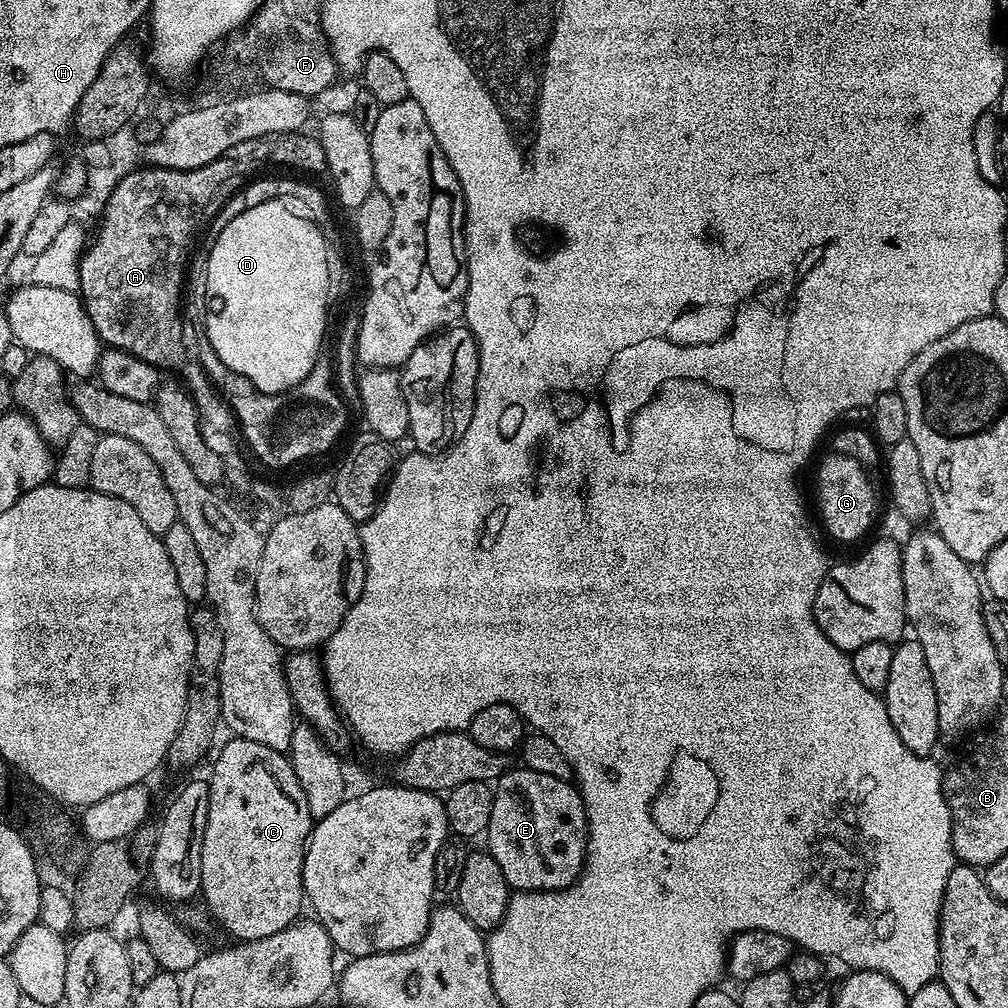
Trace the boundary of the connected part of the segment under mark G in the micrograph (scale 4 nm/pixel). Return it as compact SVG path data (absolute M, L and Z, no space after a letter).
M829 451L816 468L816 504L820 507L820 520L824 528L836 540L860 540L872 528L876 520L876 492L872 489L869 469L846 454Z

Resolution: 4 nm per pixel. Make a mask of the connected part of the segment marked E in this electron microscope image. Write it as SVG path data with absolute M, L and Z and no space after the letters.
M523 766L509 767L494 784L486 839L486 850L494 862L502 866L509 889L517 892L560 892L580 877L588 854L588 819L584 799L569 781L550 774L538 774Z

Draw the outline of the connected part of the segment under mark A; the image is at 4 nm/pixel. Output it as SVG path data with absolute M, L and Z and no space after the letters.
M228 155L221 156L220 159L210 162L206 166L198 166L194 170L174 170L173 168L153 168L151 166L137 166L132 171L125 174L117 185L114 186L113 192L106 202L103 213L99 217L100 229L96 232L96 237L91 237L90 243L84 249L84 255L80 257L80 291L78 293L83 301L86 314L90 316L91 322L94 324L94 330L100 336L101 341L105 345L121 348L124 352L132 352L138 358L142 358L142 362L153 364L158 369L177 372L179 379L186 385L192 401L195 403L200 400L200 404L196 407L203 416L208 416L208 420L212 420L212 424L216 424L216 420L220 420L220 428L236 427L237 422L235 416L232 415L231 408L228 407L223 396L216 391L215 384L209 380L204 372L204 367L200 365L199 359L195 355L188 353L188 344L184 341L184 324L180 321L180 291L186 288L186 265L190 260L190 253L193 251L194 245L197 243L192 238L192 224L196 224L196 220L200 220L200 216L209 216L212 220L214 214L218 214L218 210L222 210L222 206L226 206L228 199L240 191L245 184L253 179L254 173L253 161L251 160L235 160Z

